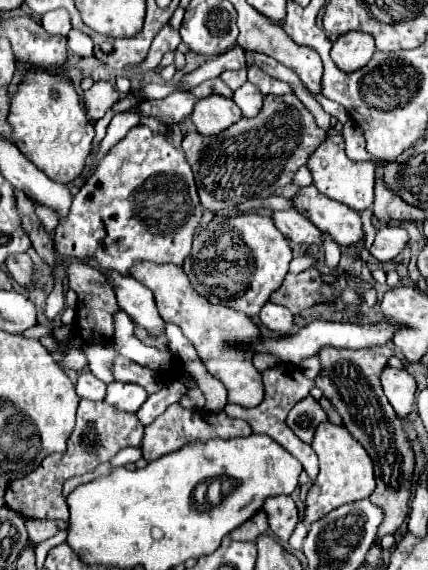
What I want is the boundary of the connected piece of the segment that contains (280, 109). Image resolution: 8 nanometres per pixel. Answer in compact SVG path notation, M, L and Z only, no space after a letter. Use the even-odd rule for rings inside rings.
M270 94L256 118L240 118L218 136L188 132L182 148L198 182L202 206L212 212L226 212L250 198L268 198L290 184L298 168L326 138L328 132L316 126L312 114L294 94Z

